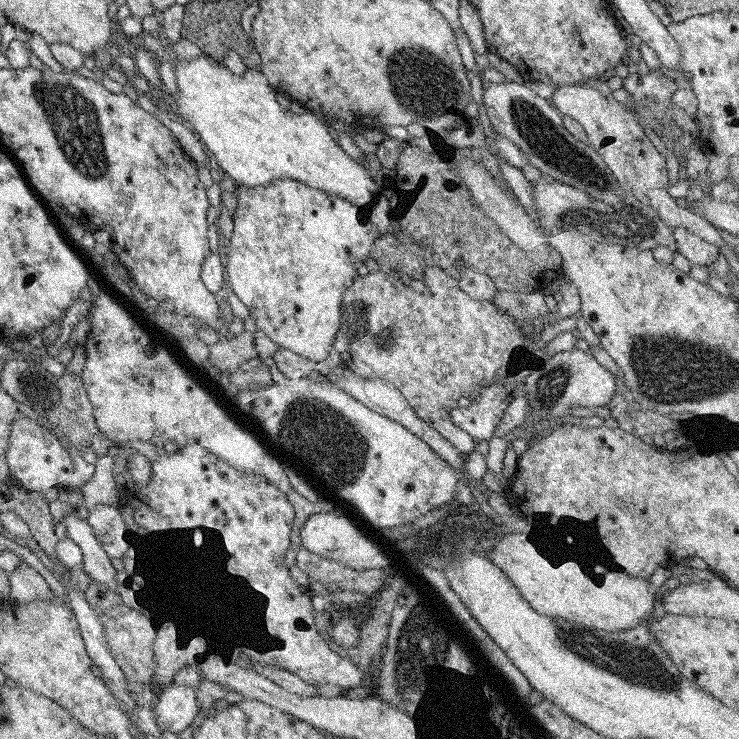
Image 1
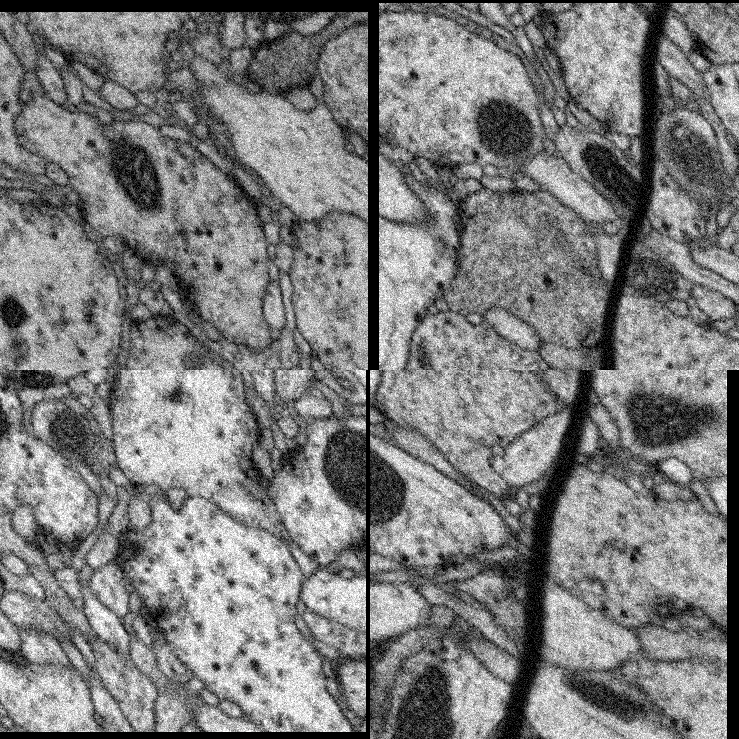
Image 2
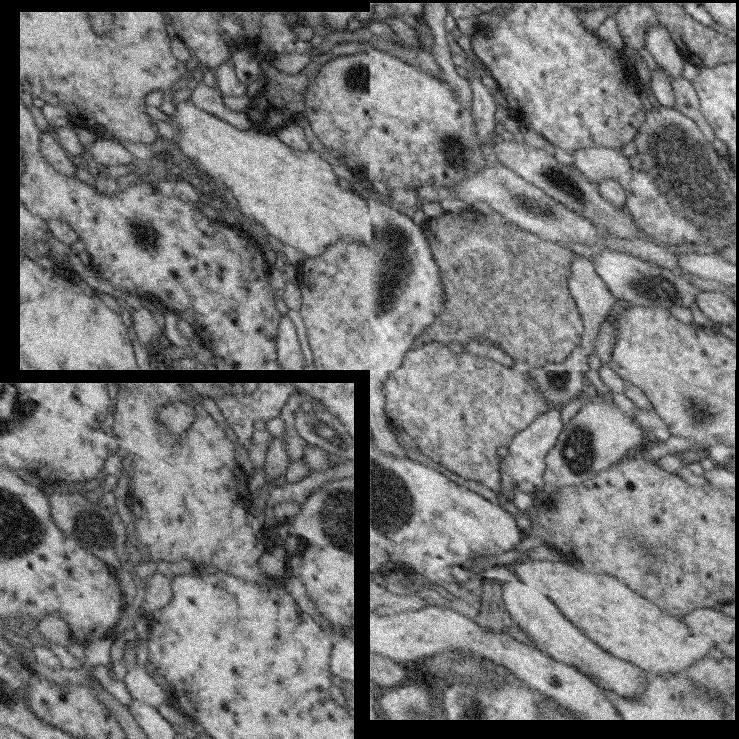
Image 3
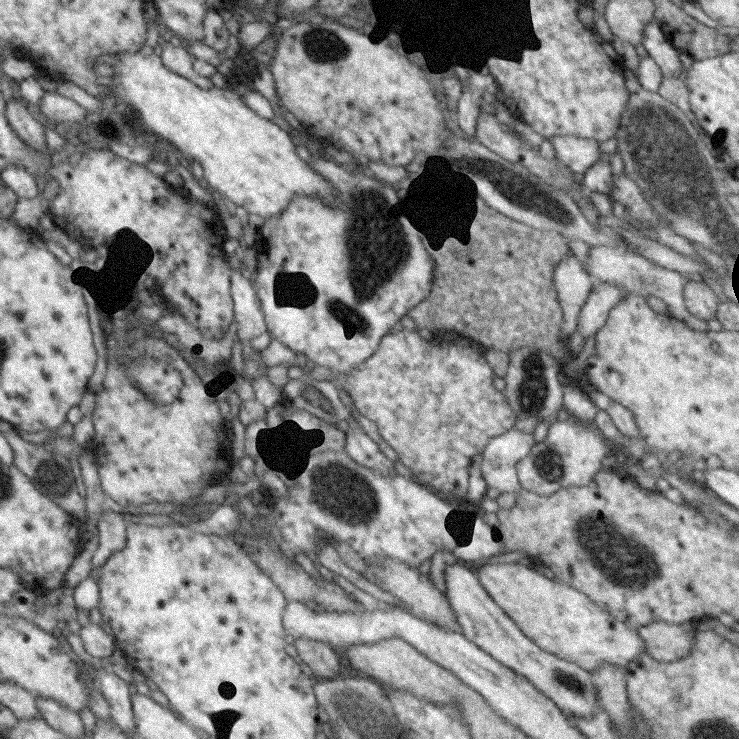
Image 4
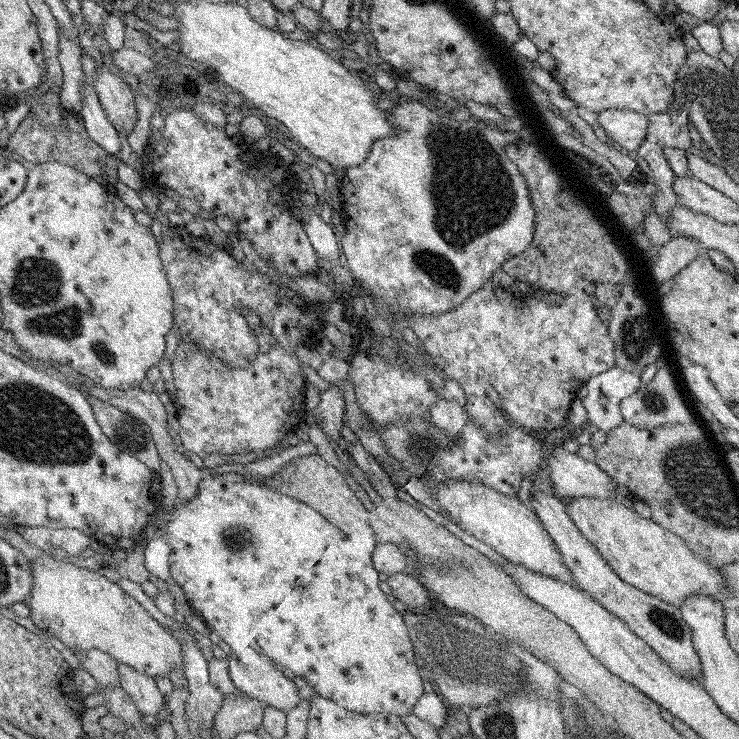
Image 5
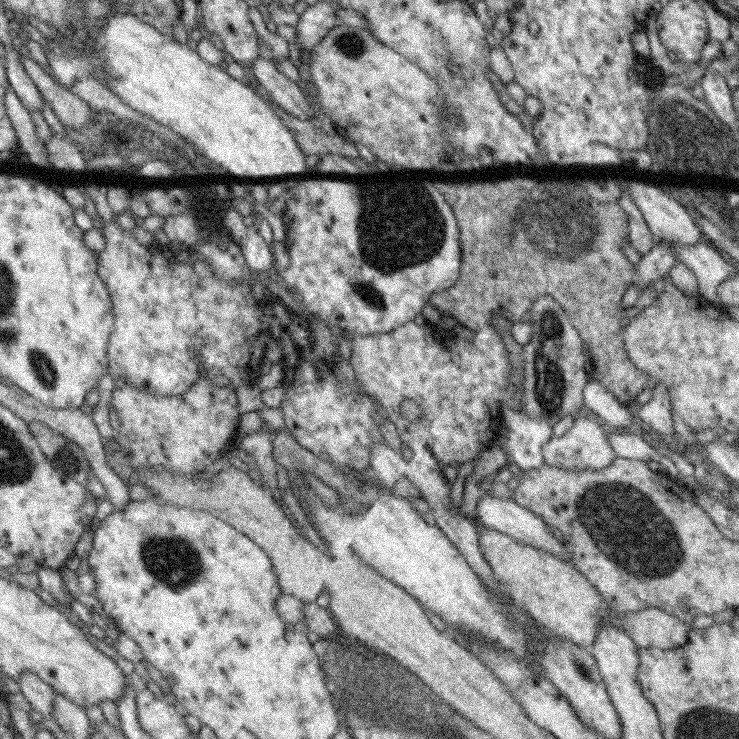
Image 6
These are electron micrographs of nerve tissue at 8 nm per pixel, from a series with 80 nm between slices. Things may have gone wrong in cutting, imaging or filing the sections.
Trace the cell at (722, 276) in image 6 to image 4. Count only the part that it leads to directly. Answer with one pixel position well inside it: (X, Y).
(612, 265)

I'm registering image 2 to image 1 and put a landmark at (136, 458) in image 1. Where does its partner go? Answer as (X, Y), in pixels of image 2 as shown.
(141, 512)

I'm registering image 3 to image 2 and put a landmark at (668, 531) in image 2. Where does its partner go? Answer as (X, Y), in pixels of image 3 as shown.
(718, 516)

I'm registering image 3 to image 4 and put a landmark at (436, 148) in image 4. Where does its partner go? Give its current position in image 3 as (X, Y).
(451, 167)

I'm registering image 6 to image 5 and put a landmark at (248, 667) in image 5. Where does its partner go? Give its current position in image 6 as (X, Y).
(159, 710)

